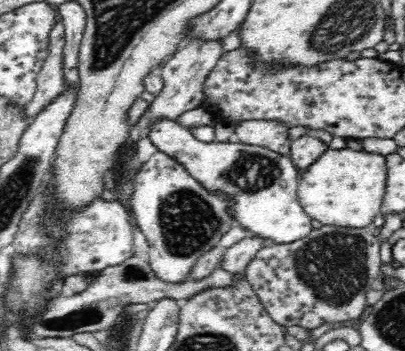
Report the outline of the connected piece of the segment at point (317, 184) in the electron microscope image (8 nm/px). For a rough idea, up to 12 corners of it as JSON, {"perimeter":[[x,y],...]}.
{"perimeter":[[328,148],[297,198],[325,226],[373,228],[385,157]]}

